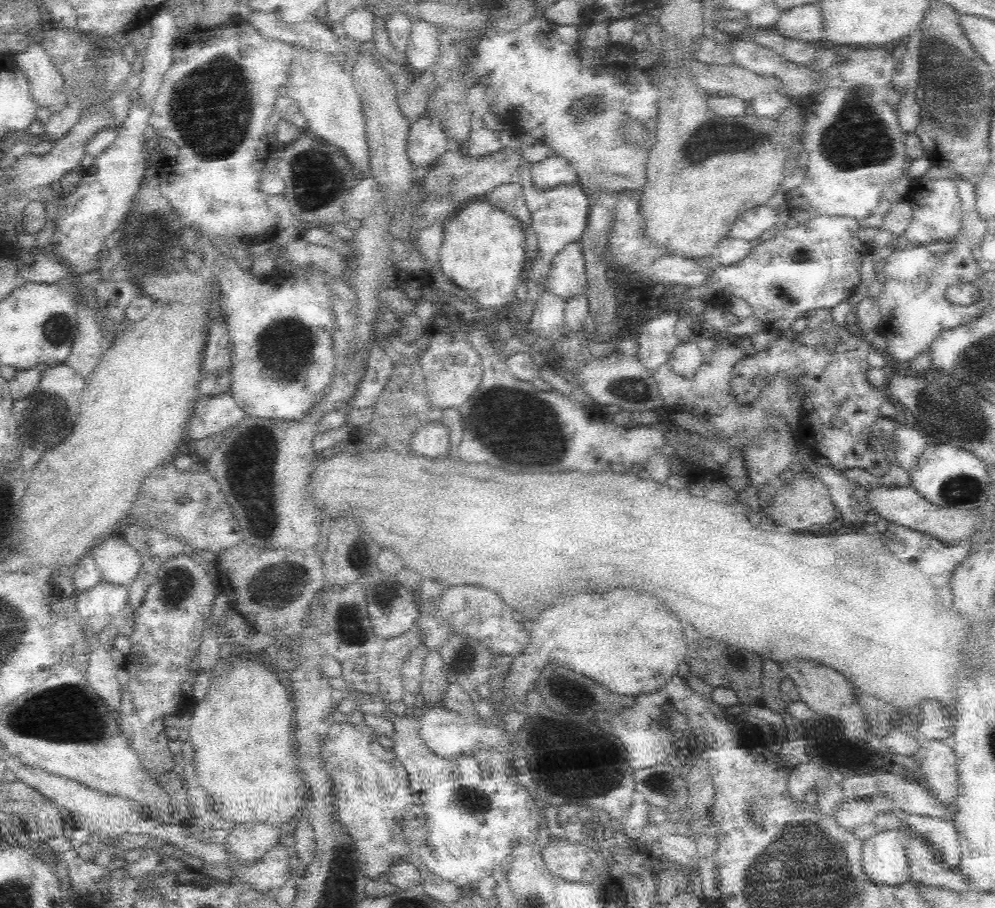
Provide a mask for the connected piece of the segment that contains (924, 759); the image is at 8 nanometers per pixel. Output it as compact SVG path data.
M919 737L918 756L924 785L951 812L959 789L954 749L949 741Z

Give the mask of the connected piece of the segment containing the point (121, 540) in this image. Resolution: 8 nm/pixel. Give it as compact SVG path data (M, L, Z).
M118 532L99 540L90 553L95 560L101 582L127 587L134 582L144 556Z

